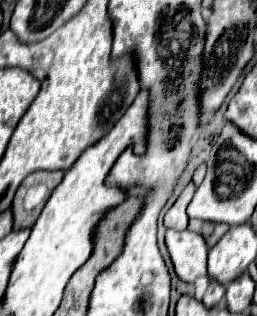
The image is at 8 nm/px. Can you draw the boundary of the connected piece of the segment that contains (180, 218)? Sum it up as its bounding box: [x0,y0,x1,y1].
[164,182,196,230]

